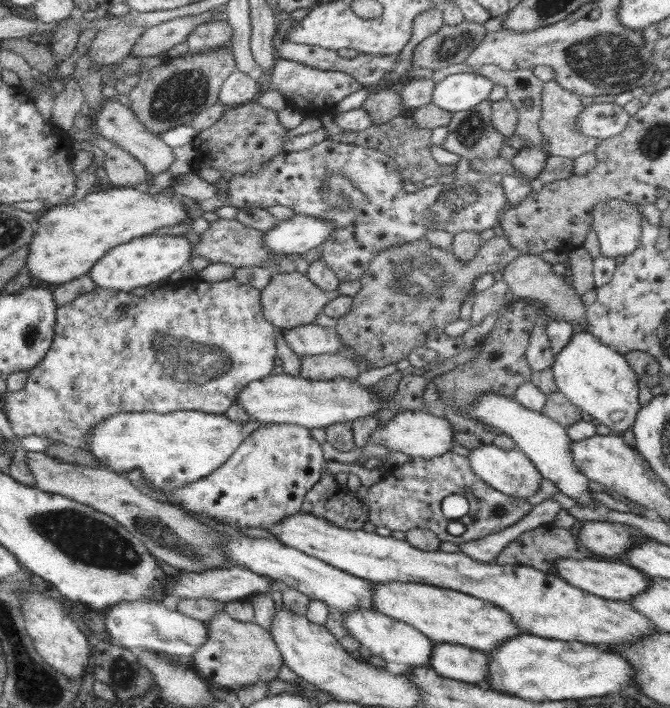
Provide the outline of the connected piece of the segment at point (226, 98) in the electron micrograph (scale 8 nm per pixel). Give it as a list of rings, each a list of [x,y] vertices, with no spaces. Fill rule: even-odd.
[[[236,68],[224,81],[219,92],[219,102],[232,107],[237,106],[252,100],[258,89],[256,80]]]

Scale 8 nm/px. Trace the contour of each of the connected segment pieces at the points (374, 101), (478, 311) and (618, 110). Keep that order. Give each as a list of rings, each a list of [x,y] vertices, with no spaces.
[[[390,85],[368,95],[361,108],[368,111],[374,126],[388,123],[392,118],[406,112],[402,109],[400,95]]]
[[[503,279],[496,281],[492,286],[478,292],[474,296],[474,303],[472,304],[472,316],[470,318],[470,326],[477,326],[487,316],[490,316],[509,303],[506,300],[506,294],[509,292],[509,286]]]
[[[591,103],[582,106],[575,129],[585,137],[607,139],[620,134],[630,121],[623,106],[617,103]]]

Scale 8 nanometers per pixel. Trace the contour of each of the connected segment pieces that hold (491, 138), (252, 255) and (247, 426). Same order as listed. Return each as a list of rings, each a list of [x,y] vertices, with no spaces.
[[[488,99],[468,111],[454,113],[452,122],[447,126],[443,148],[469,161],[500,156],[506,137],[491,122],[492,106]]]
[[[218,219],[216,221],[209,222],[209,228],[200,235],[201,239],[196,244],[193,244],[194,256],[204,256],[212,263],[226,263],[230,266],[238,267],[248,267],[248,266],[259,266],[263,267],[263,263],[267,260],[272,260],[272,258],[277,258],[281,255],[287,254],[275,254],[263,244],[263,234],[265,231],[256,230],[255,228],[250,228],[249,226],[244,226],[241,222],[235,219]]]
[[[176,410],[166,414],[119,412],[93,426],[84,442],[86,451],[106,468],[124,476],[131,470],[140,470],[147,486],[173,491],[208,476],[226,463],[260,425],[256,420],[237,423],[224,414],[200,410]]]

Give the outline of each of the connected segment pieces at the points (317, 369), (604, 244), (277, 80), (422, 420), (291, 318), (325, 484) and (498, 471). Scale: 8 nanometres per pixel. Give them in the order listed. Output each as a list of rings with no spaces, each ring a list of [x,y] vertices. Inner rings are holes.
[[[346,352],[304,356],[300,365],[300,377],[304,379],[330,382],[336,378],[357,380],[359,375],[357,364]]]
[[[610,199],[595,204],[591,215],[591,226],[598,235],[602,255],[616,258],[636,250],[642,236],[637,204]]]
[[[283,58],[275,61],[271,79],[275,90],[286,98],[286,106],[298,110],[303,119],[320,119],[324,114],[333,115],[335,104],[360,88],[358,82],[354,82],[350,76],[343,72],[324,71]]]
[[[405,410],[399,412],[384,427],[378,427],[371,434],[371,444],[382,445],[389,451],[401,452],[410,458],[432,459],[452,449],[454,443],[453,426],[444,418],[434,416],[426,410]]]
[[[295,270],[288,273],[272,273],[269,283],[260,291],[260,295],[264,319],[280,332],[284,329],[294,329],[296,326],[311,324],[326,306],[326,303],[334,300],[339,292],[337,290],[322,290],[305,274]]]
[[[324,472],[319,481],[305,494],[302,513],[310,513],[348,530],[360,530],[366,524],[367,506],[350,495],[348,487],[334,479],[334,474]]]
[[[483,445],[480,448],[470,450],[470,455],[466,457],[472,470],[492,488],[517,496],[518,498],[528,498],[538,492],[538,486],[542,482],[543,476],[532,462],[522,453],[515,450],[501,450],[498,446]]]

